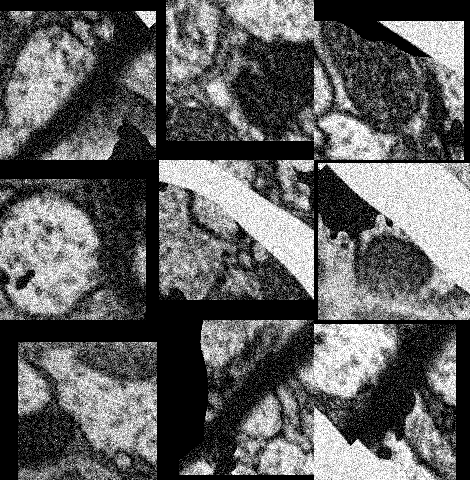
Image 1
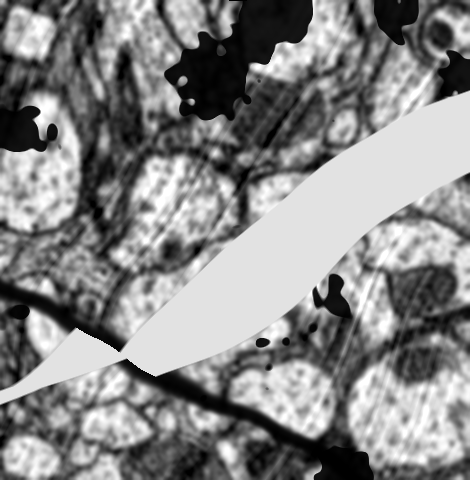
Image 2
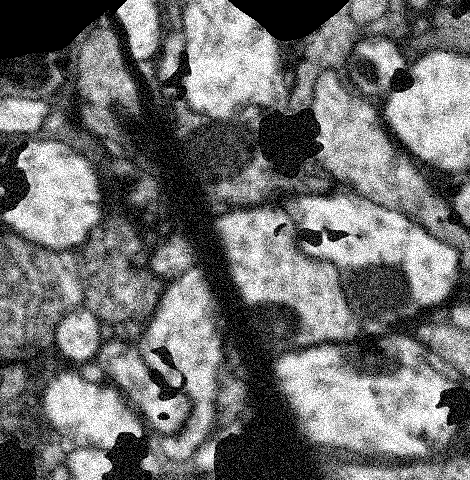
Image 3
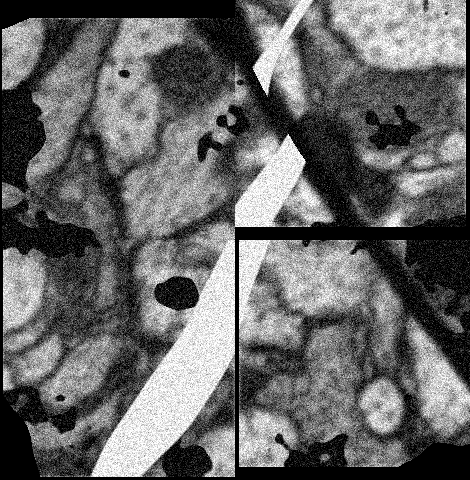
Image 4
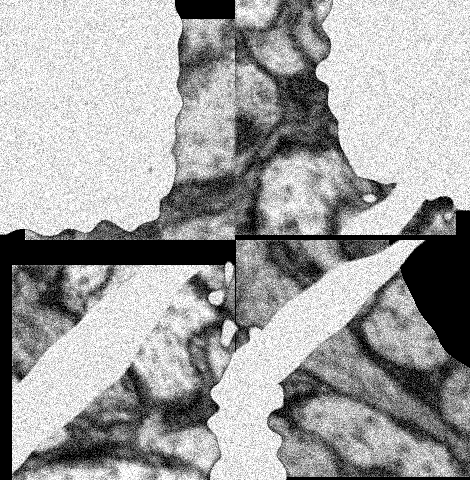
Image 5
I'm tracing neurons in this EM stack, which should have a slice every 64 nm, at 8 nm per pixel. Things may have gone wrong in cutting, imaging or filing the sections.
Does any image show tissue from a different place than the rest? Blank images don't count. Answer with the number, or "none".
none

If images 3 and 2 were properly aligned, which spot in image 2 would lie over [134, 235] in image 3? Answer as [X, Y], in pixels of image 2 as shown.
[98, 229]

